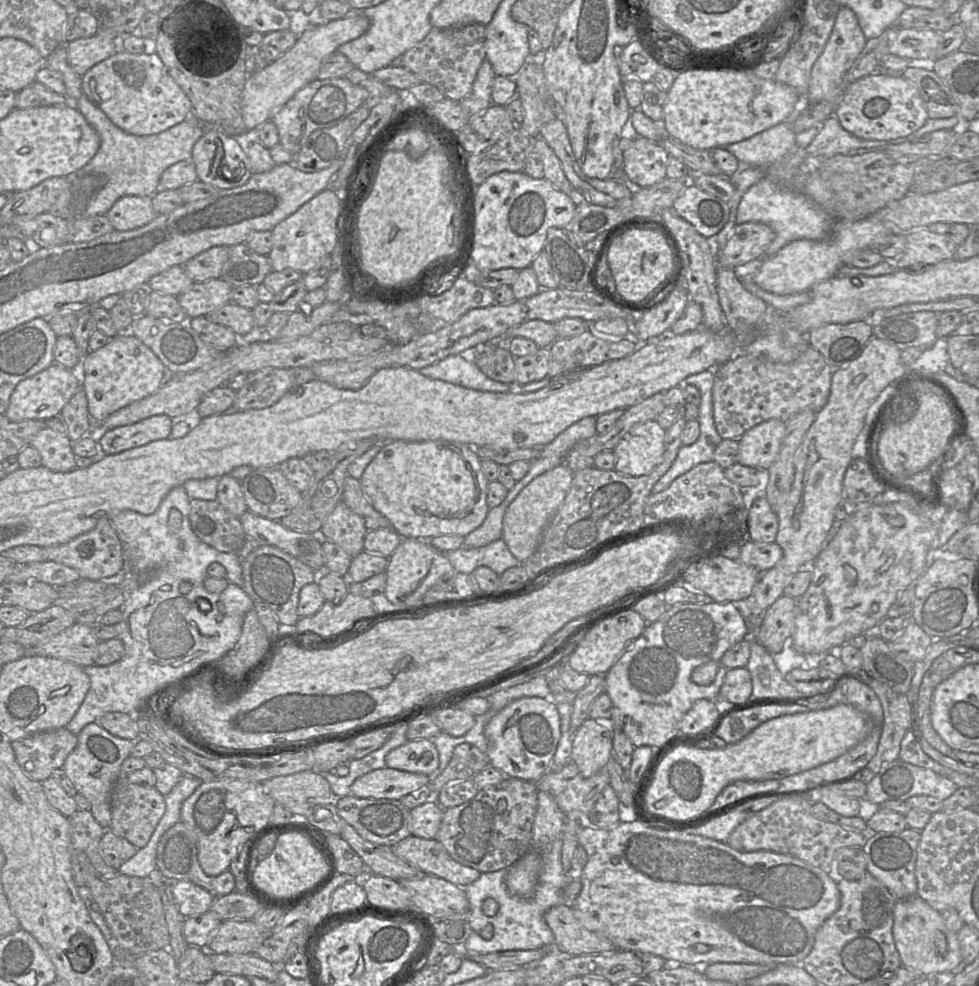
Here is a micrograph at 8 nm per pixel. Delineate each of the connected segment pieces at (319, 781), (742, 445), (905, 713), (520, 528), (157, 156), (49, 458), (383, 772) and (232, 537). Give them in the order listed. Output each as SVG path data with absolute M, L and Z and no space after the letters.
M313 771L278 776L263 781L261 785L263 791L276 803L297 815L306 815L310 798L336 798L329 782L321 774Z
M770 419L747 430L739 438L737 462L762 469L776 460L786 431L786 421Z
M870 676L869 687L877 695L883 710L882 734L878 748L866 766L876 775L884 763L899 758L901 741L912 729L912 707L907 694L897 694Z
M563 463L536 476L508 506L503 517L502 539L519 562L528 559L537 549L543 531L566 497L572 481L573 472Z
M84 93L73 104L100 138L99 150L83 167L79 176L96 175L103 179L100 188L88 198L80 216L106 215L113 204L125 196L152 197L161 189L159 181L162 173L175 163L191 160L194 144L207 129L205 124L189 116L188 119L166 131L136 136L118 128Z
M60 416L45 421L45 427L30 444L41 455L42 466L55 472L69 472L75 469L75 454L67 428Z
M384 767L357 778L350 787L350 796L400 800L429 781L430 777L425 774Z
M190 499L189 520L195 535L218 551L238 553L246 539L239 517L230 513L217 499Z

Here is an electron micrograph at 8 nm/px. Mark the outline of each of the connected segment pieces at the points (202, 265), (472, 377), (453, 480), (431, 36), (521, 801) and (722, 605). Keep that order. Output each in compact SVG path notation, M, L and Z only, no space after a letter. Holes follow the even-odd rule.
M214 246L187 261L184 270L195 283L218 279L228 261L229 251L230 247Z
M469 354L449 355L434 364L431 364L429 366L421 368L418 371L422 375L424 375L428 378L431 378L431 379L442 380L442 381L445 381L448 383L452 383L455 385L465 387L465 388L479 390L479 391L485 391L485 392L502 393L502 392L508 392L514 388L519 392L535 392L537 390L540 390L540 389L546 387L551 382L551 378L549 378L549 377L545 377L542 380L534 381L531 383L523 384L523 385L509 385L509 384L506 384L503 382L498 382L498 381L492 380L489 377L487 377L479 369L479 367L472 360L472 357Z
M435 440L410 442L380 441L382 449L365 468L360 484L371 505L390 522L402 539L430 540L442 535L466 537L485 520L488 481L475 448L460 442Z
M467 24L447 29L433 28L420 43L402 56L403 67L415 73L423 83L440 90L446 99L460 102L473 87L478 70L486 59L486 25Z
M505 777L499 784L479 790L470 801L444 809L440 828L434 839L445 847L455 861L480 873L508 868L531 849L532 827L538 805L537 794L535 782Z
M732 602L676 603L668 607L660 619L647 624L641 635L627 646L623 655L605 674L605 692L613 704L613 727L621 729L634 747L662 745L680 732L680 721L697 700L714 701L718 697L728 670L719 661L727 650L749 635L749 622ZM710 661L719 662L714 681L709 685L694 683L692 672Z

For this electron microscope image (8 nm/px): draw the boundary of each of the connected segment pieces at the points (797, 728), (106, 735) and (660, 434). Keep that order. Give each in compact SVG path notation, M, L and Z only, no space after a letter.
M839 704L828 709L773 718L756 727L742 740L727 744L721 749L678 746L665 755L656 766L642 795L642 811L647 815L661 816L674 821L691 818L708 810L727 785L739 780L780 780L830 762L863 741L874 726L867 713L848 704Z
M98 723L87 724L77 735L78 743L67 756L62 769L77 792L90 803L90 812L95 820L109 829L111 823L111 794L117 779L122 776L122 762L130 756L135 741L113 736Z
M650 420L631 429L616 445L613 452L616 456L614 470L628 476L649 474L662 460L665 452L665 433L656 420Z

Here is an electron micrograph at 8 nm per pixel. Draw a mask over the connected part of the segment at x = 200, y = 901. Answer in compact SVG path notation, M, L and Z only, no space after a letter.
M187 880L171 881L170 894L185 918L207 913L216 899L202 887Z

